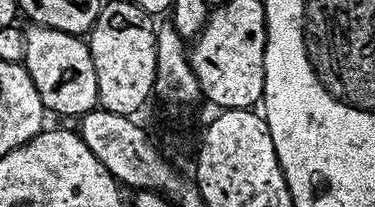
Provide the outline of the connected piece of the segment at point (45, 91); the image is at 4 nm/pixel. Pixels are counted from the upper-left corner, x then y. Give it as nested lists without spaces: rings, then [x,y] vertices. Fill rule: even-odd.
[[[32,24],[23,29],[24,58],[23,66],[30,74],[49,113],[79,118],[97,107],[98,74],[94,74],[94,58],[87,43],[74,34],[62,30],[47,28],[41,24]]]

